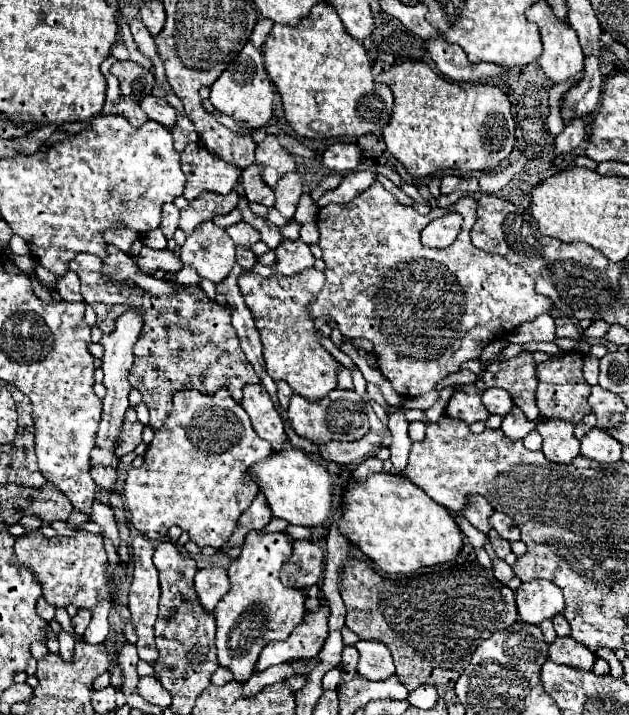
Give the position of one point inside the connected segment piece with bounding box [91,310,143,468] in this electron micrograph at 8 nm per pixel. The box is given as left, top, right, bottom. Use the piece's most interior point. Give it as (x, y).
(117, 360)

